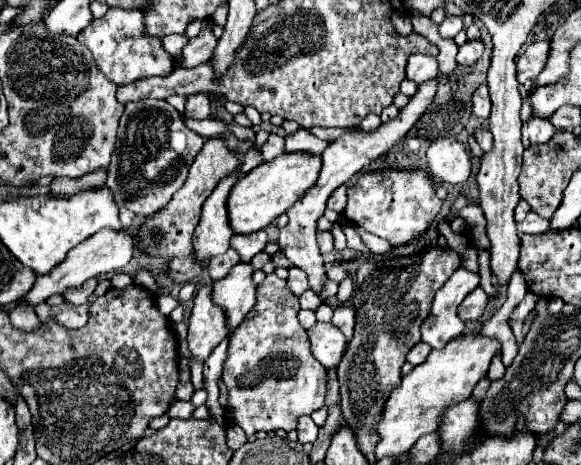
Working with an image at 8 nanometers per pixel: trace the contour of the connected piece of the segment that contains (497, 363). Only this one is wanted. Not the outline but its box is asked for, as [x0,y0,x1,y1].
[488,354,504,380]

